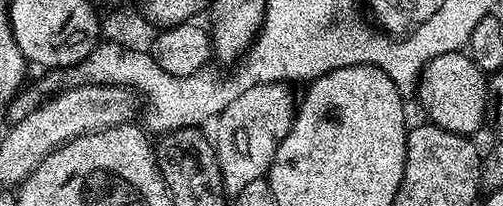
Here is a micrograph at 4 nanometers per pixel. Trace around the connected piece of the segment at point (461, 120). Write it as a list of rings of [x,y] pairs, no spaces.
[[[466,51],[441,54],[423,67],[423,72],[419,75],[417,100],[423,103],[423,108],[427,111],[426,119],[430,123],[450,132],[475,134],[475,131],[485,124],[486,82],[487,76],[475,65]]]

